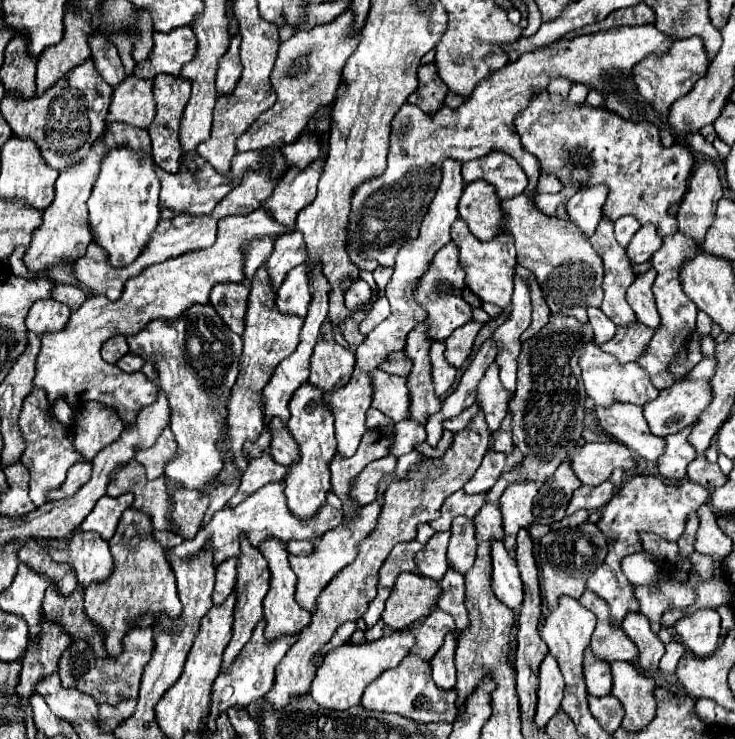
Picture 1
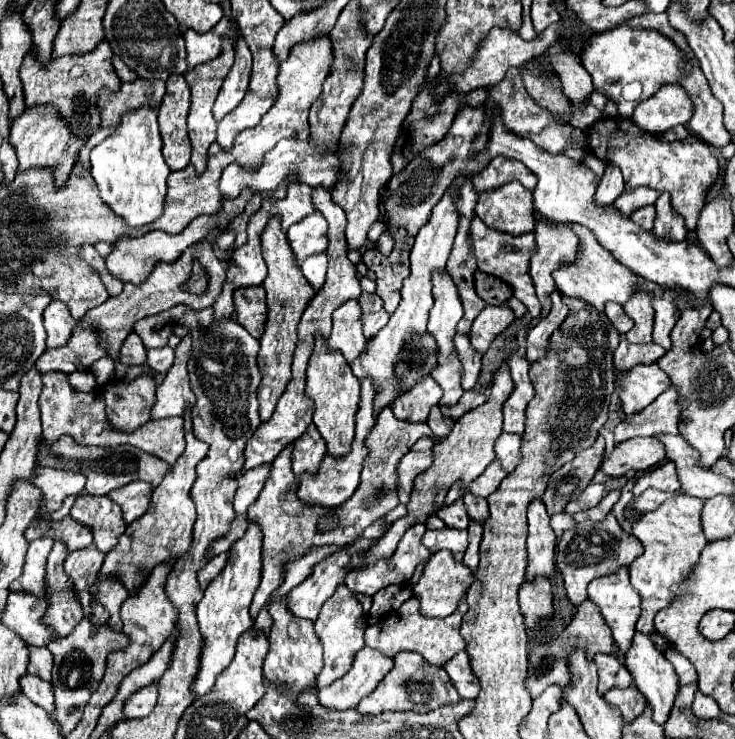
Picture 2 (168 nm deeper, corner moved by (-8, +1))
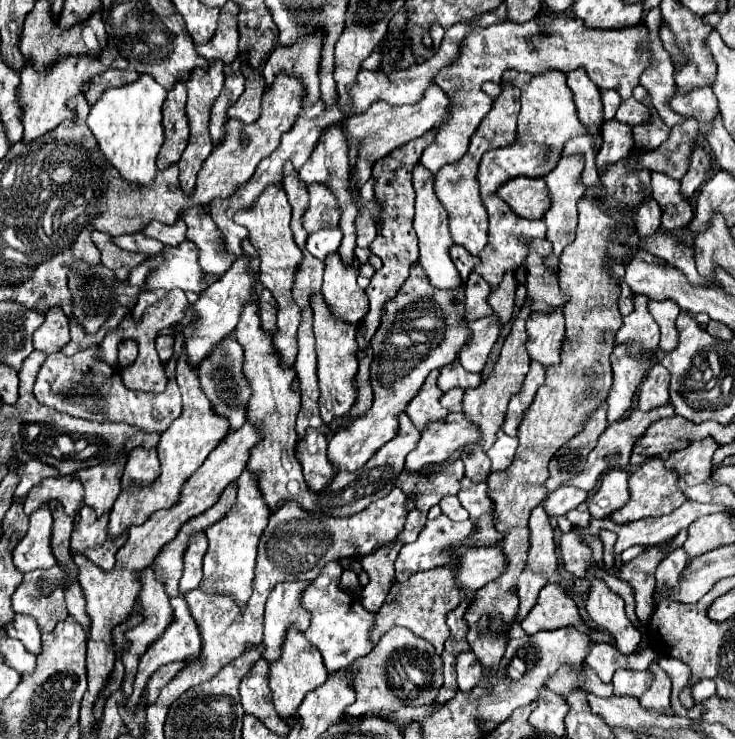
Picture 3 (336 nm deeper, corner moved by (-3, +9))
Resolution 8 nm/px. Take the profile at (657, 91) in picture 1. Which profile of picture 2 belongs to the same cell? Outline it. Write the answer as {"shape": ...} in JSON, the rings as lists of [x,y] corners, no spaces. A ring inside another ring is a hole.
{"shape":[[[620,25],[608,33],[592,35],[580,51],[580,61],[594,79],[594,91],[600,91],[614,101],[618,105],[618,115],[628,119],[640,101],[652,97],[666,83],[678,83],[690,71],[686,55],[668,41],[668,37],[654,29],[630,25]]]}

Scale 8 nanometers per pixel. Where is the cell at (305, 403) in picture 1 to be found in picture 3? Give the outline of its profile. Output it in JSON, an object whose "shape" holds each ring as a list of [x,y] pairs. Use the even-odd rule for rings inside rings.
{"shape":[[[321,293],[311,297],[311,309],[313,309],[313,333],[315,333],[315,349],[317,349],[317,377],[319,377],[319,389],[321,389],[319,409],[321,409],[323,423],[331,425],[333,419],[345,417],[357,401],[355,327],[341,325],[341,321],[335,321],[335,317],[331,317],[331,313],[327,313],[327,305],[325,305]]]}

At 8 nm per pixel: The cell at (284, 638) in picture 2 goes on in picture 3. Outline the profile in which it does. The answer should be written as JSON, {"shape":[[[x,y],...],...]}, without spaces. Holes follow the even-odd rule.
{"shape":[[[289,627],[287,629],[287,635],[285,635],[285,641],[281,645],[281,657],[271,661],[269,663],[269,687],[273,691],[273,703],[275,703],[275,709],[281,717],[291,717],[297,707],[301,705],[303,697],[323,685],[327,681],[327,669],[323,665],[323,659],[321,659],[321,653],[303,637],[303,633],[295,627]]]}

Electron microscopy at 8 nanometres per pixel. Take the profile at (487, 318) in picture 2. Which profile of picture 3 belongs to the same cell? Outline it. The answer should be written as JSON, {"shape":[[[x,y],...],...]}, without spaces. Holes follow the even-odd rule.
{"shape":[[[507,273],[507,277],[503,277],[501,285],[493,287],[489,297],[487,297],[487,303],[489,307],[493,309],[493,313],[497,315],[497,323],[503,325],[511,319],[513,315],[513,299],[515,299],[515,277],[513,273]]]}

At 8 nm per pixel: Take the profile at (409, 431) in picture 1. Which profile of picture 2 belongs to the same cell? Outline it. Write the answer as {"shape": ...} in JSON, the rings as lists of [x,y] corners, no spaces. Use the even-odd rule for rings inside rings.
{"shape":[[[436,405],[436,407],[432,407],[432,411],[430,411],[430,417],[428,417],[428,425],[430,425],[430,429],[434,431],[434,435],[436,437],[446,437],[448,433],[450,433],[450,427],[452,427],[452,419],[450,417],[444,417],[442,415],[442,411],[440,411],[440,407]]]}

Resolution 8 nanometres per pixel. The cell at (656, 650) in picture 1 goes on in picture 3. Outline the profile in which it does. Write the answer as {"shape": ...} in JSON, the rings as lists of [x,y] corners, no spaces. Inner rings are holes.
{"shape":[[[659,659],[651,661],[647,671],[651,671],[653,675],[653,683],[649,687],[649,691],[639,699],[643,709],[653,709],[659,711],[661,715],[673,715],[671,707],[669,707],[669,695],[671,695],[671,679],[669,675],[659,667]]]}

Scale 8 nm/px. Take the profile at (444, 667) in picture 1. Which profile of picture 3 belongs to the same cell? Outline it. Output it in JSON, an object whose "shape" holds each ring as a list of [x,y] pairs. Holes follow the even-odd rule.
{"shape":[[[463,651],[457,655],[457,685],[461,691],[469,691],[483,677],[483,669],[479,669],[479,661],[475,661],[471,651]]]}

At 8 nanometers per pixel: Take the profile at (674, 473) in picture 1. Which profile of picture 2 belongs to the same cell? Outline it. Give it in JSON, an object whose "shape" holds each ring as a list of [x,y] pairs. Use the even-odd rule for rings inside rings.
{"shape":[[[666,461],[658,469],[642,475],[636,481],[636,485],[634,485],[634,497],[640,497],[640,493],[644,493],[648,487],[656,487],[656,489],[668,491],[668,493],[678,491],[680,489],[680,481],[676,479],[676,467],[674,467],[674,463]]]}

